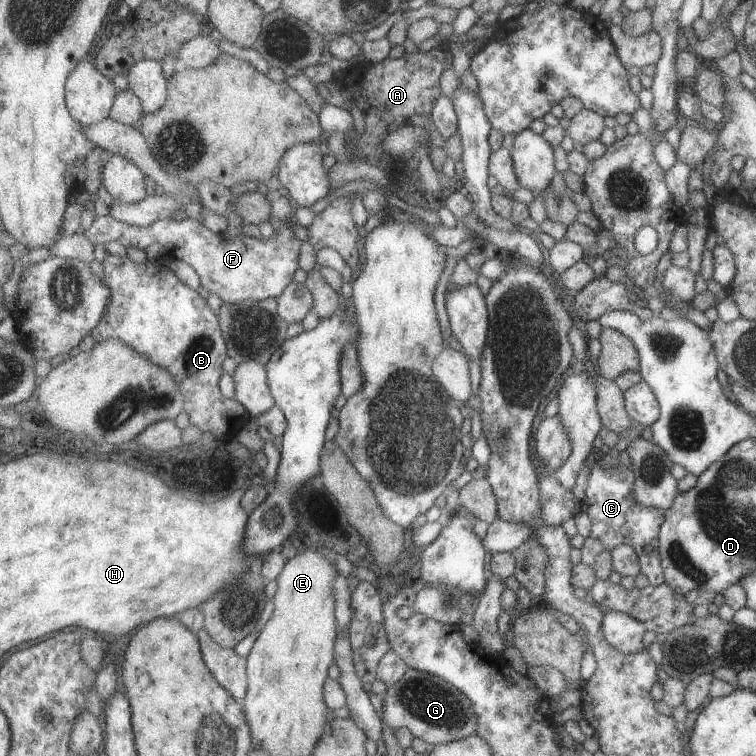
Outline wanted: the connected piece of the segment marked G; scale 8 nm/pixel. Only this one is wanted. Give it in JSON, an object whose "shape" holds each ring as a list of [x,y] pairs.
{"shape":[[[409,669],[395,684],[387,686],[382,719],[391,728],[408,728],[415,737],[437,746],[477,734],[478,718],[470,698],[440,676]]]}

